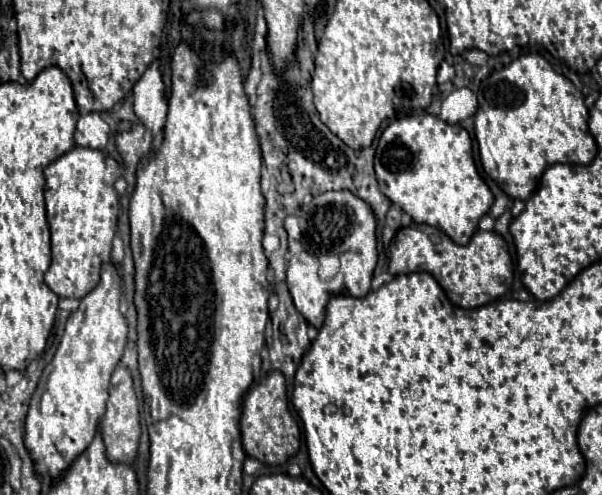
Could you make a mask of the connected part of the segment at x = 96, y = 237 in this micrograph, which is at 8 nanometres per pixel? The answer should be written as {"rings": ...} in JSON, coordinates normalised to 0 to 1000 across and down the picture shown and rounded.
{"rings":[[[125,295],[75,343],[75,416],[85,465],[85,537],[75,574],[101,602],[141,598],[161,578],[168,533],[181,525],[184,485],[194,465],[198,400],[188,380],[201,356],[198,331],[168,303]]]}

